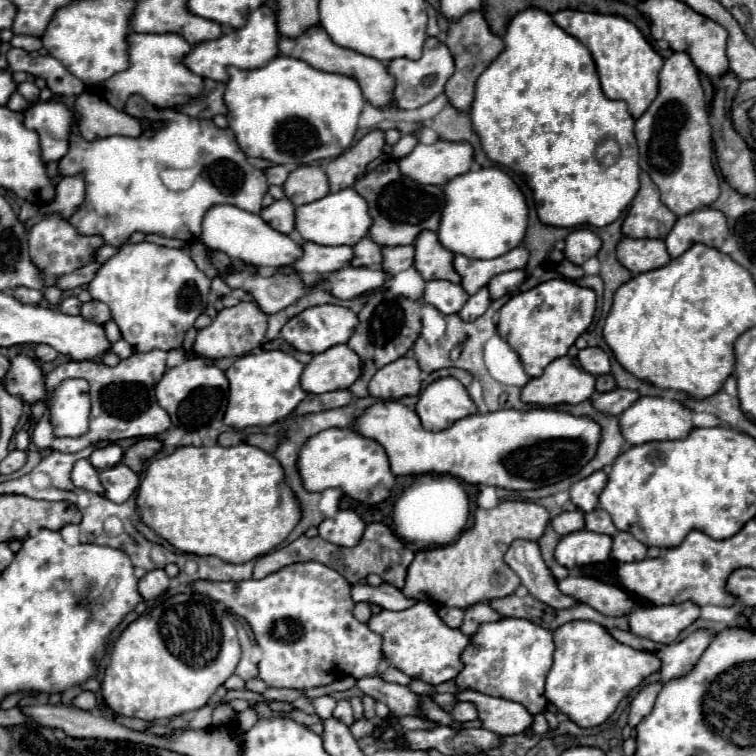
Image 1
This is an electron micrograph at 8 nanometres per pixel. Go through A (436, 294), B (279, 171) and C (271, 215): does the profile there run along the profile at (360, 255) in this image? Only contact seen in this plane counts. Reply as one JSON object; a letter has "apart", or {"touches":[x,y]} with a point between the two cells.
{"A":"apart","B":"apart","C":"apart"}

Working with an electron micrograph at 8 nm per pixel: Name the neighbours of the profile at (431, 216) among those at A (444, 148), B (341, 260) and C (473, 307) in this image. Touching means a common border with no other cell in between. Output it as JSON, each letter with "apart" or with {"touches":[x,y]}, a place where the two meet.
{"A":{"touches":[414,180]},"B":"apart","C":"apart"}

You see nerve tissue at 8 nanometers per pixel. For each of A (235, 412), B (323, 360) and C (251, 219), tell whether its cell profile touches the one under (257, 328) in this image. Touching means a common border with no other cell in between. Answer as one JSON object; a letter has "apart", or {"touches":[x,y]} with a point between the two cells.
{"A":{"touches":[248,353]},"B":"apart","C":"apart"}

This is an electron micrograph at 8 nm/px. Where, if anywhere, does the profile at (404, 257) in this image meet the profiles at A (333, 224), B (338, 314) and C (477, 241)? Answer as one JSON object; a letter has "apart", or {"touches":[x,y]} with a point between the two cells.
{"A":"apart","B":"apart","C":"apart"}

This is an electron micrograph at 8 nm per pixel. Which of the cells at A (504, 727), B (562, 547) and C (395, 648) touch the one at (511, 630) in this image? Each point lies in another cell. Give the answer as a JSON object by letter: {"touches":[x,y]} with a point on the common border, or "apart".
{"A":{"touches":[498,696]},"B":"apart","C":{"touches":[460,658]}}

